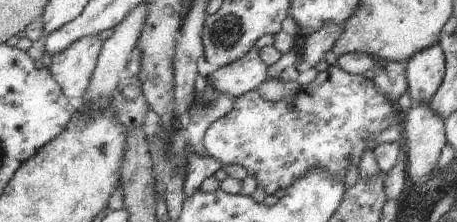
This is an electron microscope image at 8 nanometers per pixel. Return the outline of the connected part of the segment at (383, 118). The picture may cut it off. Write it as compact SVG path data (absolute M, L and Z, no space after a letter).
M329 66L324 70L324 72L318 72L318 74L316 74L316 78L307 85L305 90L298 92L298 96L296 96L290 104L262 100L255 91L249 91L246 92L245 95L238 96L234 99L234 106L232 106L230 113L227 116L220 118L217 122L214 122L214 124L208 128L208 132L206 132L205 138L203 139L203 144L208 156L214 158L214 160L218 160L222 166L242 166L242 168L246 170L246 175L253 176L254 179L258 174L260 174L260 176L264 174L264 178L268 178L268 176L270 176L270 193L268 194L272 195L276 190L284 190L287 187L290 187L290 184L293 184L294 180L298 180L298 176L306 174L310 168L320 168L320 170L328 172L332 178L340 178L340 180L343 180L348 166L354 166L354 164L358 165L363 150L373 150L375 148L374 142L368 142L366 138L368 138L370 134L378 134L379 132L382 132L382 130L389 126L393 126L394 124L401 124L401 118L399 113L396 111L396 106L382 96L380 92L377 92L373 86L372 80L366 80L362 75L350 75L340 71L337 67Z

